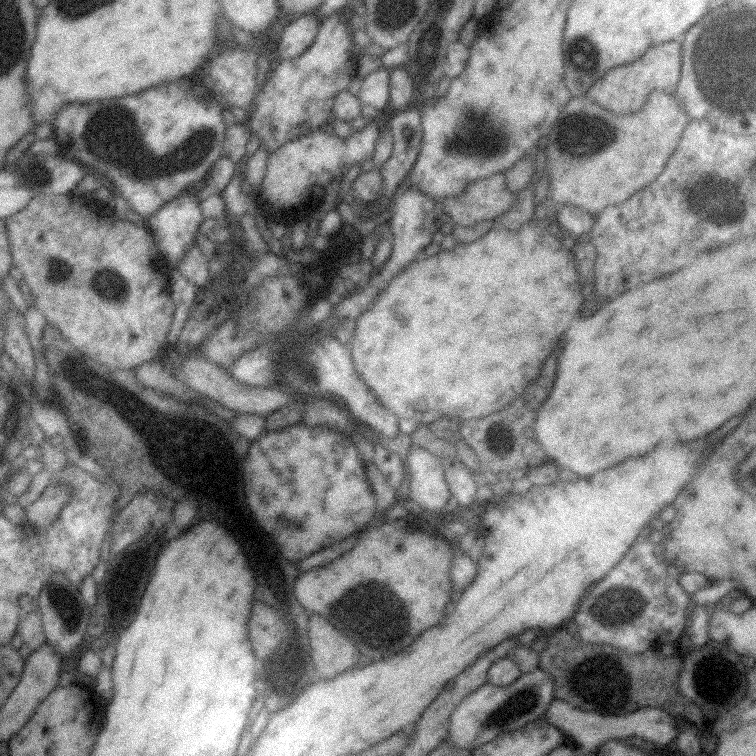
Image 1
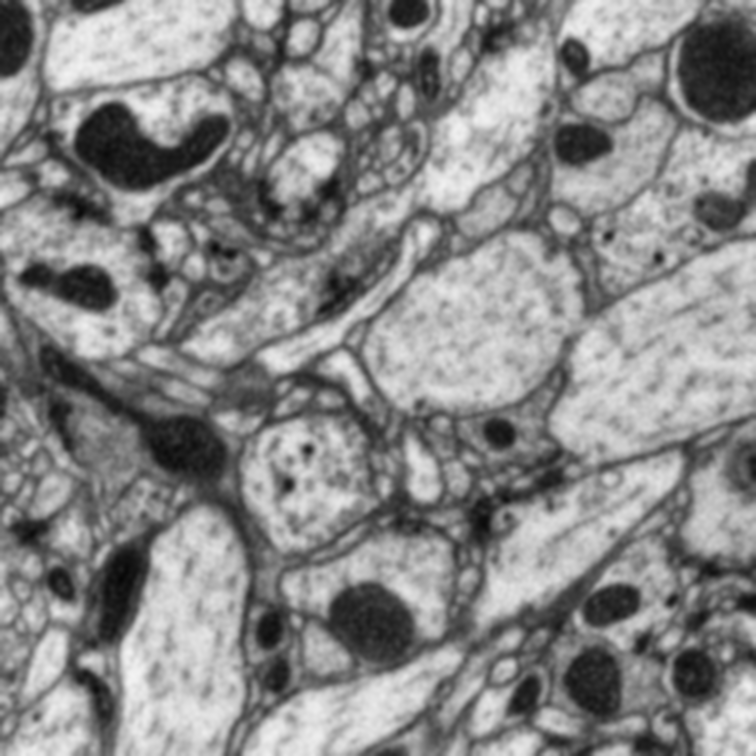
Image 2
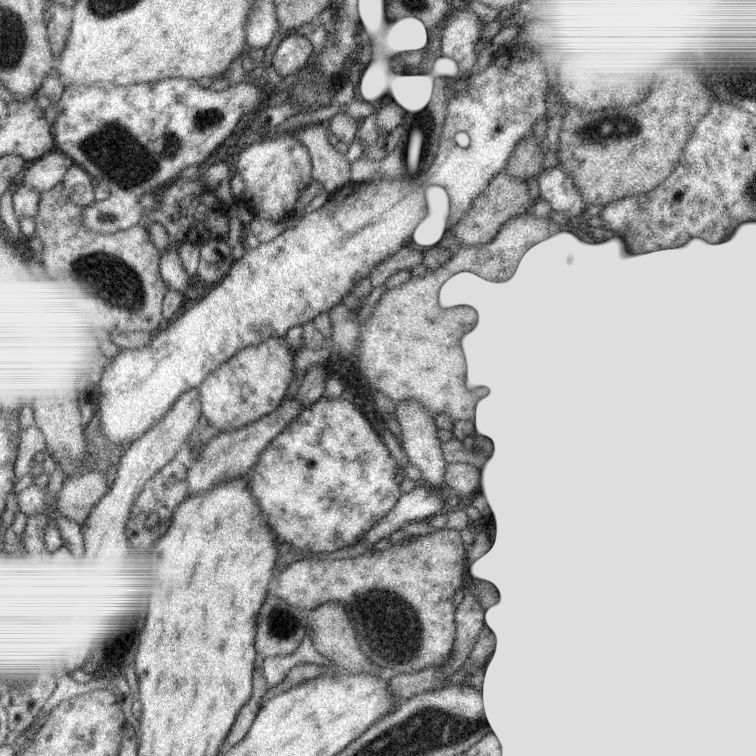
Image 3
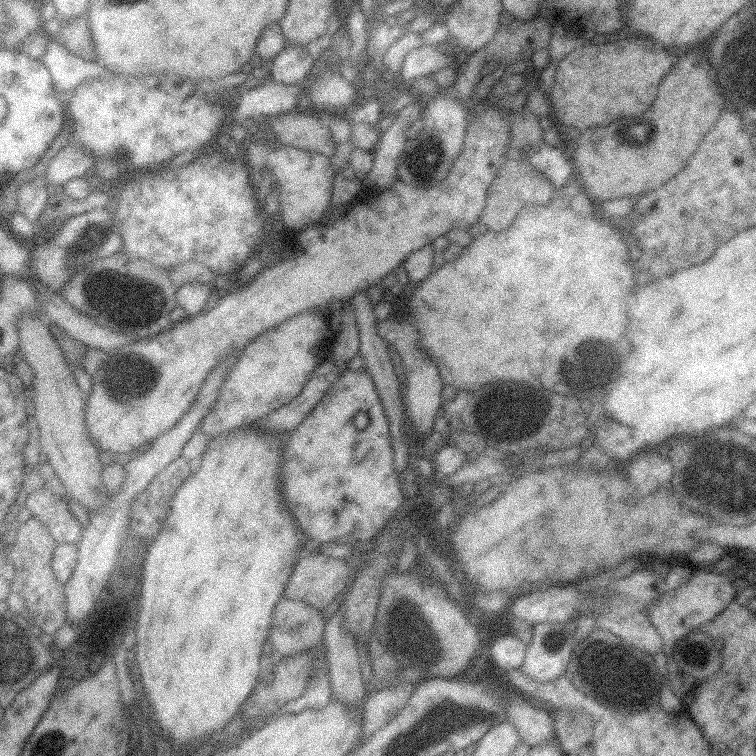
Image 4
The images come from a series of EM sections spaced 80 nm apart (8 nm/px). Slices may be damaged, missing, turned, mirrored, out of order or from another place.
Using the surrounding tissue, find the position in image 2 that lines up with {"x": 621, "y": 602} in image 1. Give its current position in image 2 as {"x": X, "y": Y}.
{"x": 615, "y": 600}

